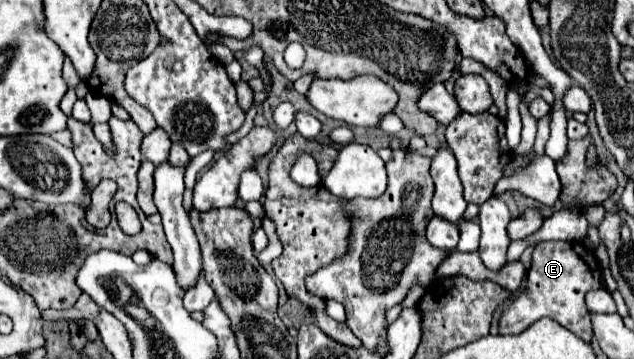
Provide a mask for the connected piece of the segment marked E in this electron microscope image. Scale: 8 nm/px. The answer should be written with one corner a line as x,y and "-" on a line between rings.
542,241
536,245
532,255
532,267
526,277
526,289
520,297
512,301
510,307
502,311
498,321
498,331
502,335
516,335
528,329
542,317
550,317
568,331
572,331
582,341
590,343
592,339
592,325
590,313
584,303
584,295
592,289
602,287
602,277
594,277
588,261
580,259
576,253
576,245
568,241

